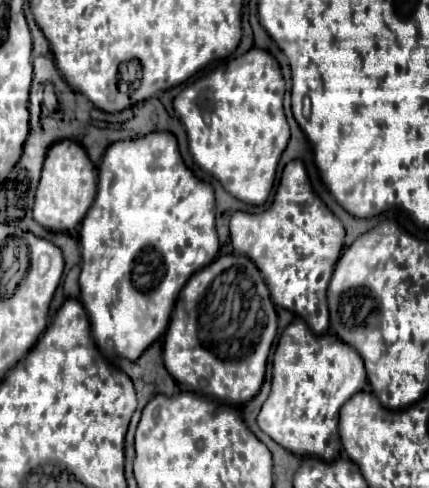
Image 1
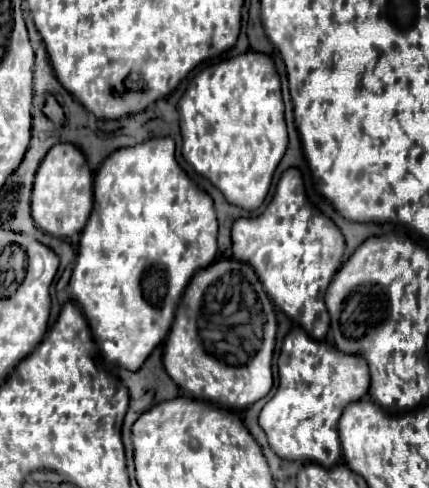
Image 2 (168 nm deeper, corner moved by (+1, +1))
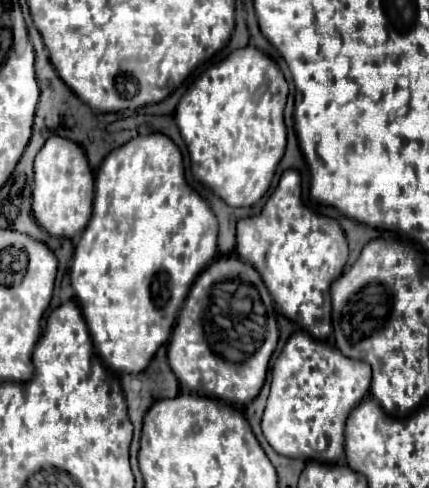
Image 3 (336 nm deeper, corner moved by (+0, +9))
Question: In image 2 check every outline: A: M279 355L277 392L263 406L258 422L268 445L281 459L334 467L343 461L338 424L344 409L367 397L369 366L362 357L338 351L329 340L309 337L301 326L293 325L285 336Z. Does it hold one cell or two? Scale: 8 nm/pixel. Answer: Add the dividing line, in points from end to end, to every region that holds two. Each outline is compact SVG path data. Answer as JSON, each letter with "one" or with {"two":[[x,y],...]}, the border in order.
{"A":"one"}

